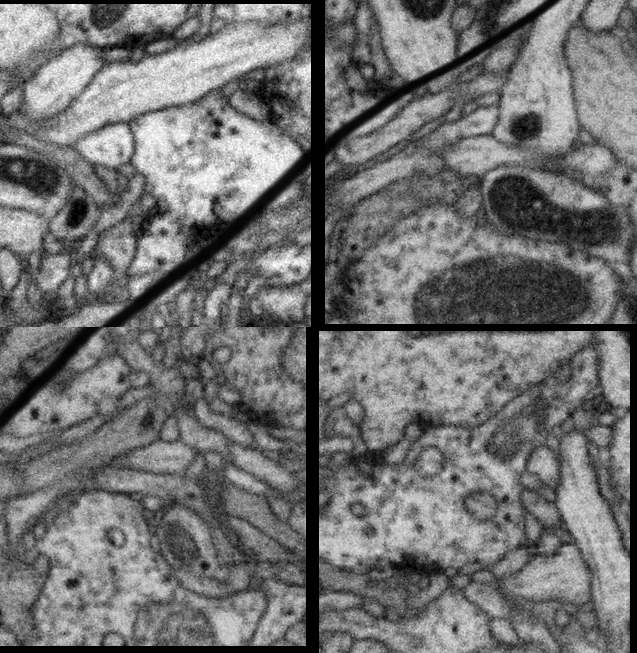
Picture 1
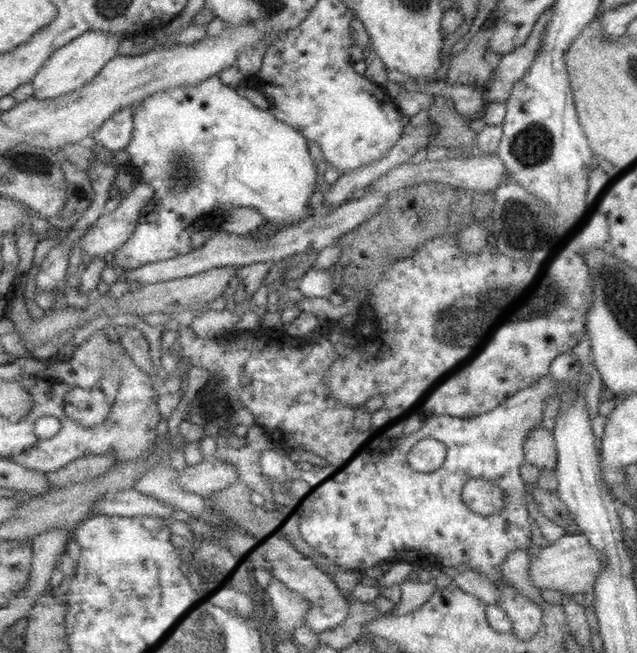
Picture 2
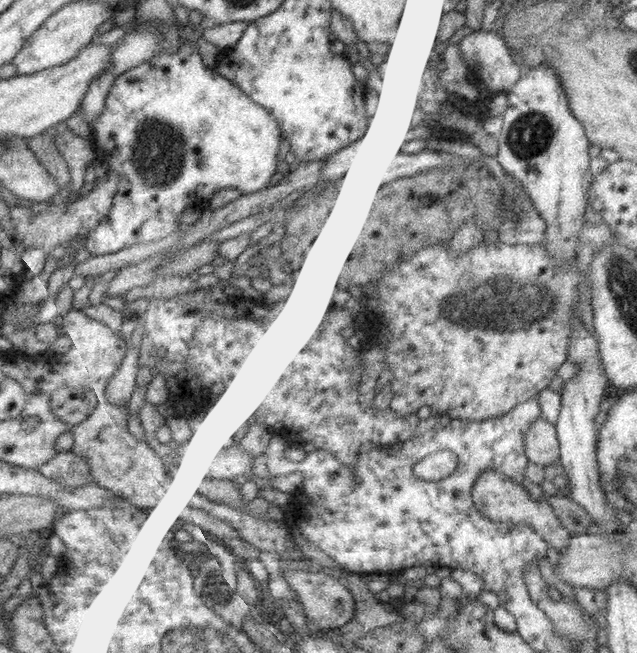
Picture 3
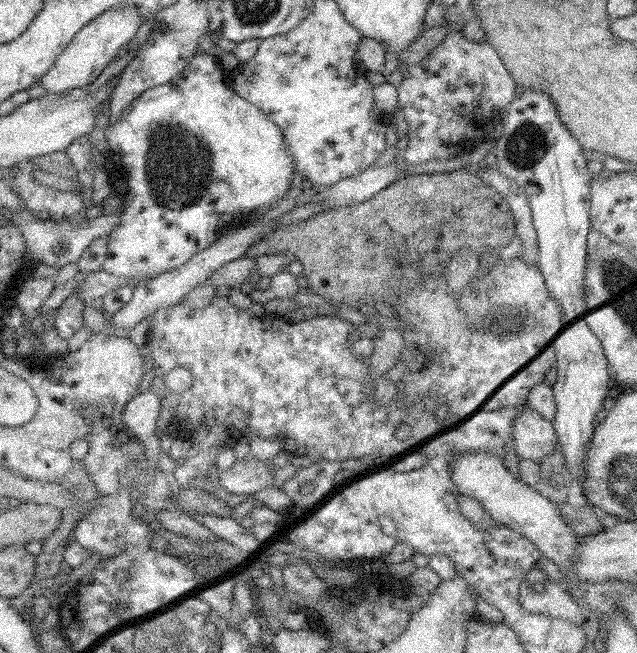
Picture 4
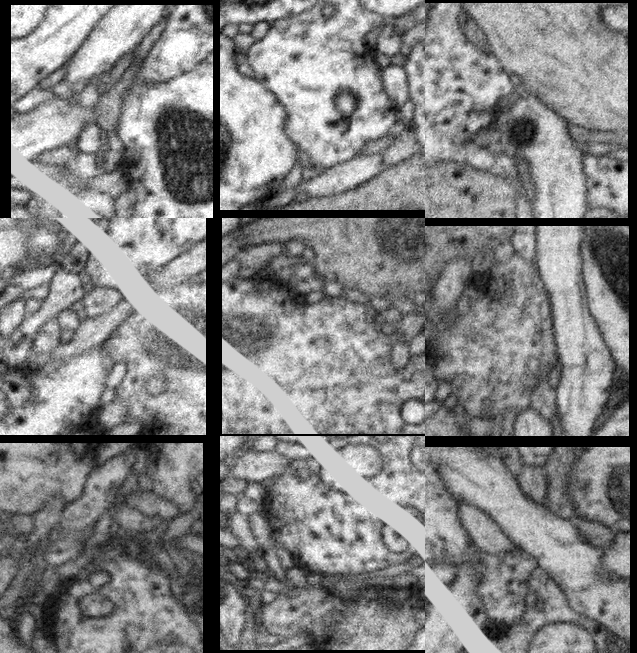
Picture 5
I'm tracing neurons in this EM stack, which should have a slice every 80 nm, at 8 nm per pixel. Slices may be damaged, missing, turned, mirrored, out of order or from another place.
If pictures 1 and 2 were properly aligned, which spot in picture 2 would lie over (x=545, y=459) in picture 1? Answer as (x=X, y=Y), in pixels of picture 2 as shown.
(x=547, y=450)

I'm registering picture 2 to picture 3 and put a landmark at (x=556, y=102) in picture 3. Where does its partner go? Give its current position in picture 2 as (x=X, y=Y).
(x=556, y=111)

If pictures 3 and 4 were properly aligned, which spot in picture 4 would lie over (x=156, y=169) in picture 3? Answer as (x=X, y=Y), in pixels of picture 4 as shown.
(x=176, y=187)

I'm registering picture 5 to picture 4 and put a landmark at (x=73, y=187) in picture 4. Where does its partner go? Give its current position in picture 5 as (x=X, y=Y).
(x=89, y=182)

